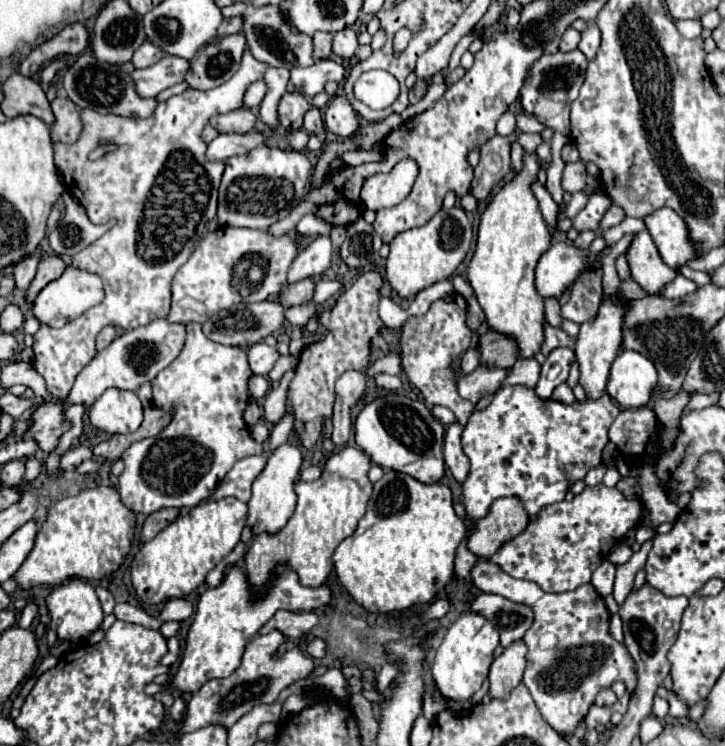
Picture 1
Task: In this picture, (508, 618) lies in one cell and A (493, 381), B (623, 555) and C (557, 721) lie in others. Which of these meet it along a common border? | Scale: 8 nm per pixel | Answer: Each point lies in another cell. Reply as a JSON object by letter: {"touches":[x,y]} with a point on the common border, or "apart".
{"A":"apart","B":"apart","C":{"touches":[515,602]}}

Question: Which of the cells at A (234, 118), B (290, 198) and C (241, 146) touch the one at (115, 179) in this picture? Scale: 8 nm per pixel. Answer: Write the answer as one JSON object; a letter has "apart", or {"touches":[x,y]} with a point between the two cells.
{"A":{"touches":[225,112]},"B":{"touches":[218,187]},"C":{"touches":[208,159]}}

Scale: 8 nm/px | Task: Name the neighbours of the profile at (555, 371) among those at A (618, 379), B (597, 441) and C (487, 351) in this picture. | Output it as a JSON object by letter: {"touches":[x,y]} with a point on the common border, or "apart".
{"A":"apart","B":{"touches":[540,396]},"C":"apart"}

